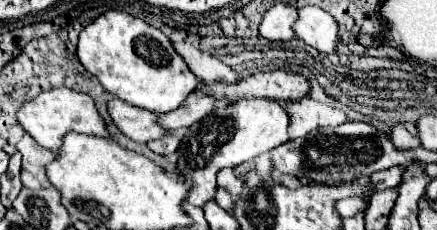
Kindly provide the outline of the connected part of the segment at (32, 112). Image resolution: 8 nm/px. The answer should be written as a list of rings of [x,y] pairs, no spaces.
[[[58,87],[58,89],[50,89],[50,91],[42,91],[40,95],[36,95],[34,99],[26,101],[26,105],[22,105],[16,113],[18,123],[24,127],[24,131],[44,149],[50,151],[58,151],[62,145],[62,137],[68,131],[76,131],[76,133],[86,133],[86,135],[98,135],[98,137],[108,137],[108,129],[102,121],[102,117],[96,111],[96,105],[92,101],[90,95],[80,93],[80,91],[72,91],[66,87]]]

